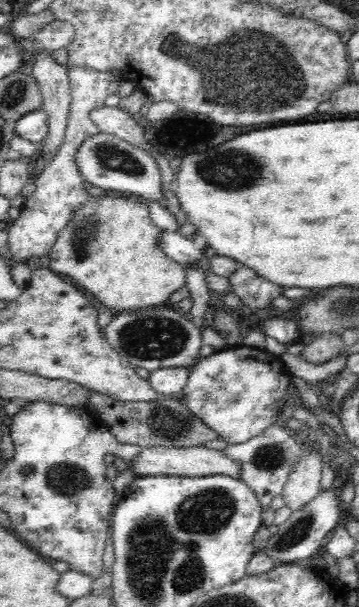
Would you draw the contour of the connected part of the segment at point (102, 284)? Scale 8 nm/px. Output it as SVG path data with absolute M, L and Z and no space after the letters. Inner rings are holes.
M90 196L86 204L82 204L80 209L74 211L70 223L58 234L45 265L57 274L62 273L71 277L74 283L92 293L102 305L114 311L114 314L157 308L167 305L170 295L186 283L184 266L169 259L162 249L159 249L158 235L162 231L152 222L148 205L143 199Z

